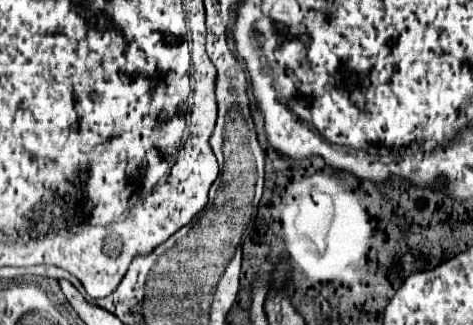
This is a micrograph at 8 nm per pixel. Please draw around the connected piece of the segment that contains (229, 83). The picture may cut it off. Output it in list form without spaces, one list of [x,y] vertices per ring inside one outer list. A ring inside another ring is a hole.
[[[207,35],[207,55],[217,67],[215,97],[219,105],[249,105],[247,75],[237,57],[229,51],[227,39]]]

